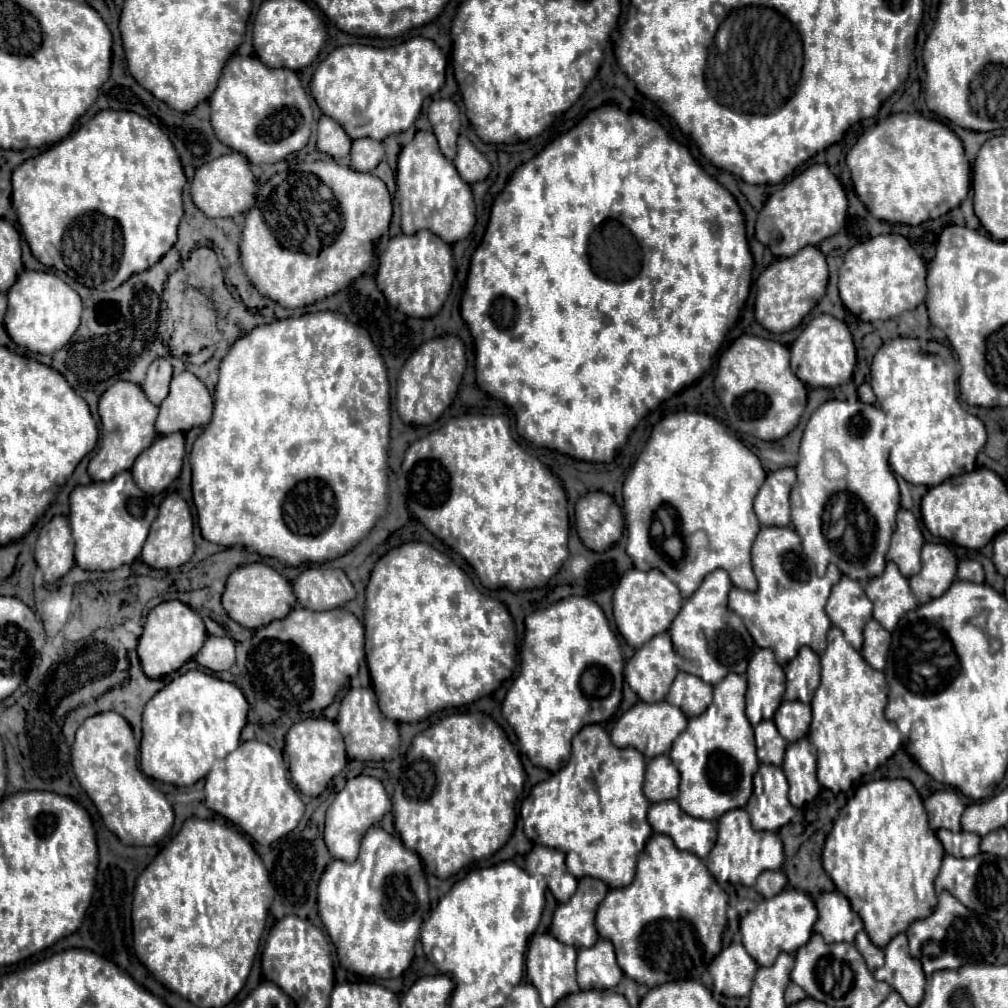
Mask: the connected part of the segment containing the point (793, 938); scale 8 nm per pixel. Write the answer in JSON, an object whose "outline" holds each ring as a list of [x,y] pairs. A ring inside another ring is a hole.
{"outline":[[[786,888],[774,898],[764,898],[752,912],[748,912],[740,920],[742,944],[760,966],[772,966],[774,958],[780,952],[796,954],[796,950],[810,940],[816,920],[818,920],[818,910],[814,906],[814,900],[802,890]]]}

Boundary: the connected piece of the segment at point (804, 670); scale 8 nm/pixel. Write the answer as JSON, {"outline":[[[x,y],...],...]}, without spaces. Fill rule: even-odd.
{"outline":[[[808,646],[800,648],[796,658],[784,666],[786,672],[786,700],[810,702],[820,682],[820,658]]]}

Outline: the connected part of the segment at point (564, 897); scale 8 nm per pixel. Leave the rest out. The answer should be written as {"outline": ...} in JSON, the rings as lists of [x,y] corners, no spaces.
{"outline":[[[566,868],[554,870],[548,878],[548,888],[558,902],[568,902],[576,890],[576,878],[570,872],[566,872]]]}

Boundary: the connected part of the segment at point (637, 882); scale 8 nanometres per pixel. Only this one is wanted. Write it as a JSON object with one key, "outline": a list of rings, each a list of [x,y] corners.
{"outline":[[[664,834],[648,838],[644,850],[638,856],[638,868],[634,882],[624,888],[612,888],[602,900],[596,914],[596,930],[604,940],[610,940],[616,950],[620,968],[628,978],[648,988],[676,980],[700,980],[708,970],[710,960],[722,950],[722,934],[726,928],[728,894],[718,886],[708,872],[702,858],[686,850],[678,850]]]}

